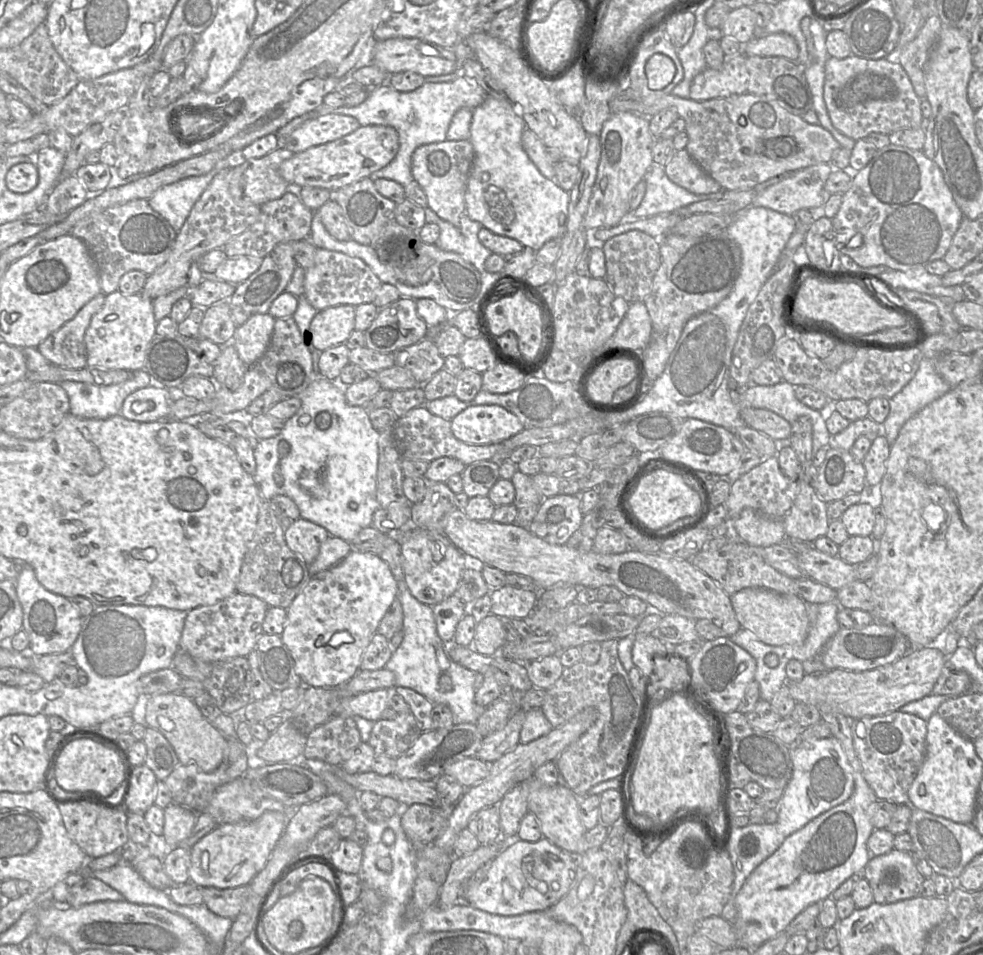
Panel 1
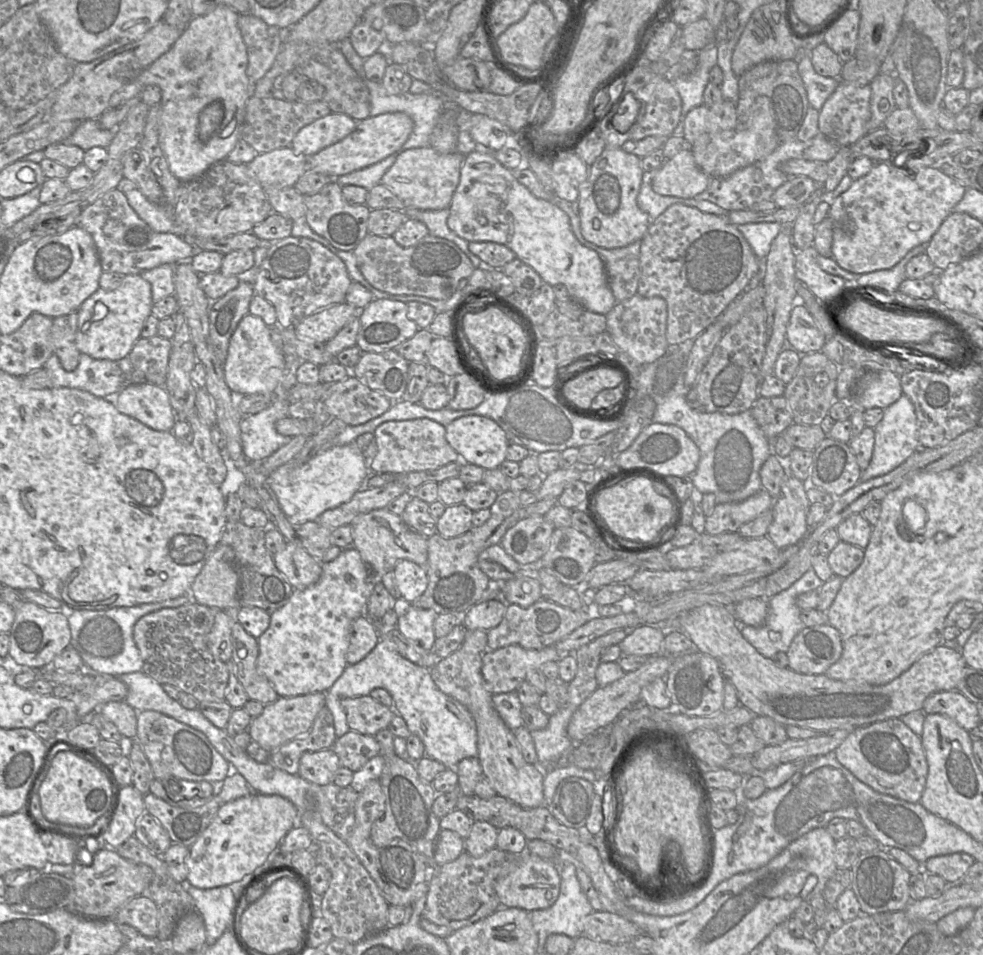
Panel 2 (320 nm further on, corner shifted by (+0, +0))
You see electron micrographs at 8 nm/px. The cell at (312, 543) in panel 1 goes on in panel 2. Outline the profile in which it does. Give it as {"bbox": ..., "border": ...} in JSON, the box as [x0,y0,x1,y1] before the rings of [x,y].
{"bbox":[274,541,322,589],"border":[[[286,541],[284,548],[276,553],[274,562],[294,589],[305,589],[318,582],[322,563],[311,556],[299,541]]]}

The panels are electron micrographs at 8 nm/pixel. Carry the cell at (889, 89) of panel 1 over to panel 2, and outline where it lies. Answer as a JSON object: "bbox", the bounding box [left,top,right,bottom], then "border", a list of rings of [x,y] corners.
{"bbox":[819,79,871,147],"border":[[[839,79],[839,84],[819,111],[819,133],[840,147],[850,146],[865,136],[867,122],[871,117],[871,87],[869,84],[847,82]]]}

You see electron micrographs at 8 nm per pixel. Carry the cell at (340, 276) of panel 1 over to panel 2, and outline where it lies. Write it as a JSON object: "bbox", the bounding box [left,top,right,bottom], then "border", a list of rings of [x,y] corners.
{"bbox":[241,236,352,329],"border":[[[293,236],[271,244],[260,267],[241,279],[249,280],[255,294],[274,306],[277,325],[282,329],[295,329],[307,316],[346,302],[352,283],[345,263],[338,256],[314,240]]]}

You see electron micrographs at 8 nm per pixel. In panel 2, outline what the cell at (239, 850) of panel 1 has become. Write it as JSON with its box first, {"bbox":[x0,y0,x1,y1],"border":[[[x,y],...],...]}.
{"bbox":[187,793,298,889],"border":[[[252,793],[223,803],[209,826],[189,847],[187,882],[210,889],[240,881],[263,866],[277,851],[283,837],[298,823],[298,810],[288,799]]]}

